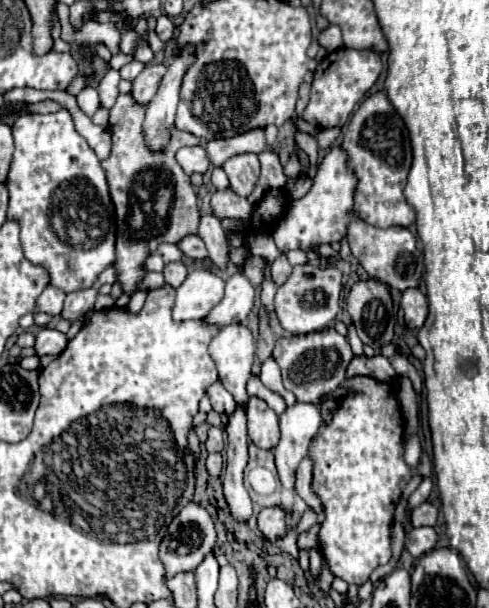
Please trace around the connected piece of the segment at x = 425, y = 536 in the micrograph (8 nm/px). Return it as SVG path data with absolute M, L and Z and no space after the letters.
M417 527L409 531L405 547L413 557L421 557L423 553L431 551L435 543L437 543L437 533L433 527Z

